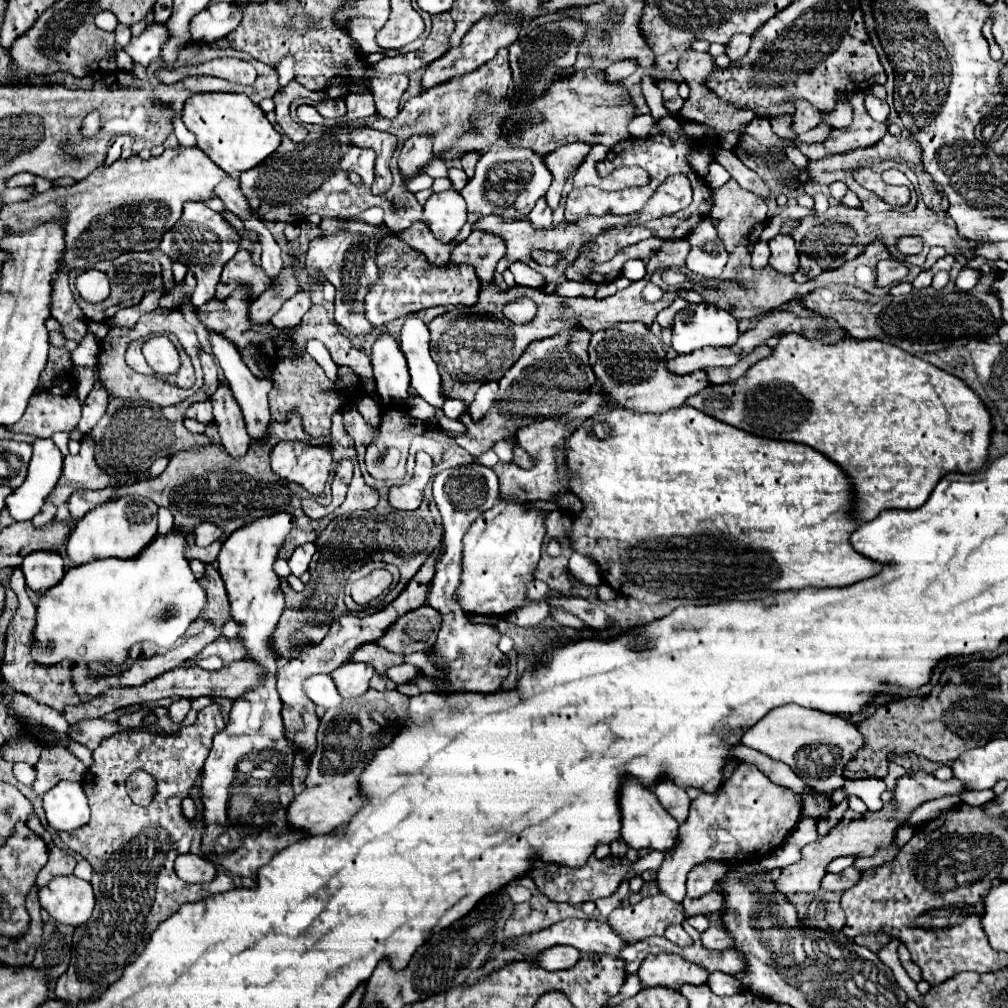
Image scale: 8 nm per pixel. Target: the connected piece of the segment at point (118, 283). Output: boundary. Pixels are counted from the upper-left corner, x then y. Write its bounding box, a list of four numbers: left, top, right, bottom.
[80,252,164,320]

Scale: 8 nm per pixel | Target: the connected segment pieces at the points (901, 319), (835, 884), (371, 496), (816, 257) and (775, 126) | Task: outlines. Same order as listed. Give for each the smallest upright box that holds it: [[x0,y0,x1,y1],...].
[[804,262,1000,356],[822,866,862,892],[348,466,378,512],[790,197,980,282],[770,116,794,138]]

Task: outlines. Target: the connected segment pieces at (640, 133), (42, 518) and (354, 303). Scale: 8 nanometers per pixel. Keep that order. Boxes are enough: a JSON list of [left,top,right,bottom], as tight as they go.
[[628,114,656,138],[32,502,56,526],[306,232,378,334]]

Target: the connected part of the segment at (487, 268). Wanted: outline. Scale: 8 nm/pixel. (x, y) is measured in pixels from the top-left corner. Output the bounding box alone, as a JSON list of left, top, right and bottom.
[450,232,504,286]

